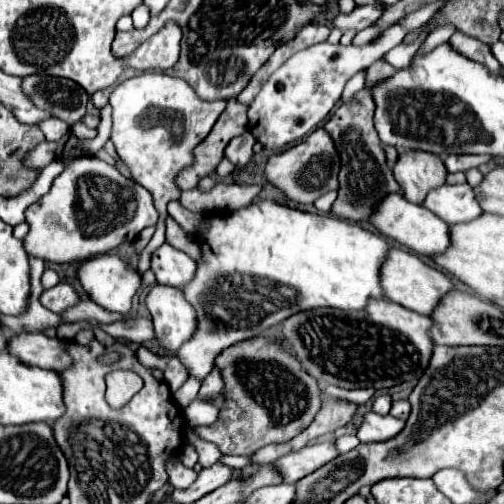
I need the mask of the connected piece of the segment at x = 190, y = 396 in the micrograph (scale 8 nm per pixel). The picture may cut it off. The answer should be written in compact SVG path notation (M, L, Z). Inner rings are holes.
M195 377L189 378L176 393L173 394L174 401L181 409L184 409L189 403L198 396L201 387L201 381Z

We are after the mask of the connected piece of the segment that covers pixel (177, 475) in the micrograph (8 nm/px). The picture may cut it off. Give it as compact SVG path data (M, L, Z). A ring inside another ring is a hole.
M174 457L166 463L166 471L170 475L170 483L174 485L174 489L188 489L198 476L192 469L178 461L178 457Z

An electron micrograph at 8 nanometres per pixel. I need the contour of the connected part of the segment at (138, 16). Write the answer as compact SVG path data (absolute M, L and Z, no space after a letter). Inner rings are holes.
M136 7L132 13L132 21L134 21L134 29L144 29L146 23L150 21L150 13L146 11L146 7Z

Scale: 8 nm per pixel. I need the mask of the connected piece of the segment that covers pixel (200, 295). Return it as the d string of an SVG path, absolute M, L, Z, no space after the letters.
M262 201L232 213L224 213L222 217L214 217L210 221L210 229L198 235L196 243L200 245L204 259L198 261L194 283L182 291L198 311L198 331L190 343L182 345L178 357L190 369L190 375L196 375L200 379L212 371L212 363L222 349L244 339L258 337L266 333L266 329L280 325L290 315L320 307L362 311L370 299L384 299L380 269L388 259L392 245L384 237L362 229L359 222L304 213L288 209L274 201Z

